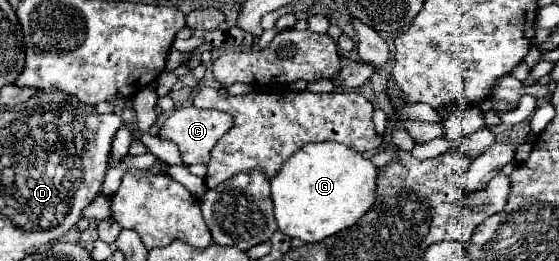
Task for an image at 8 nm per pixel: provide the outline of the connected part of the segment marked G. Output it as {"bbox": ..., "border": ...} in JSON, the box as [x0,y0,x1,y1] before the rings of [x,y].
{"bbox":[270,143,378,243],"border":[[[306,143],[270,179],[278,229],[304,243],[318,243],[352,227],[374,203],[378,167],[342,143]]]}

